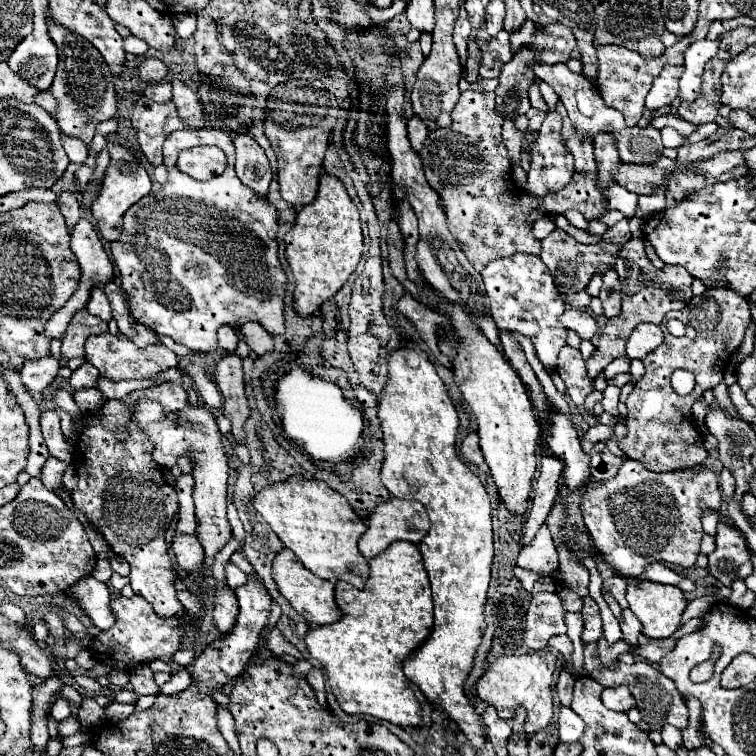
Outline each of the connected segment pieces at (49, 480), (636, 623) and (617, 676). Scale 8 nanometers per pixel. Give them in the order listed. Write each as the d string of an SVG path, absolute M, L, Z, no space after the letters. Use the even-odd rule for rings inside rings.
M50 456L46 460L44 468L42 468L42 482L44 482L44 486L48 486L52 492L58 490L60 484L62 484L62 474L64 474L66 468L68 468L68 462L62 462L62 460Z
M624 610L620 616L620 628L624 632L624 642L628 646L636 646L636 640L640 636L640 620L632 614L632 610Z
M590 642L584 646L584 670L590 678L600 682L604 688L616 688L626 684L630 688L630 694L634 696L638 710L642 714L642 720L650 724L650 730L660 730L664 724L672 724L678 730L684 730L688 726L688 708L684 704L684 698L680 698L680 692L676 690L676 684L666 678L658 668L646 662L634 662L632 666L628 664L614 664L614 666L604 666L598 658L598 644Z

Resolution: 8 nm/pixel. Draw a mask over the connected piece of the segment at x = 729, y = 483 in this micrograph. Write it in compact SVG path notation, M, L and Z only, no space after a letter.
M722 470L722 474L720 474L720 488L724 490L724 494L728 498L734 496L734 478L732 478L732 474L728 470Z

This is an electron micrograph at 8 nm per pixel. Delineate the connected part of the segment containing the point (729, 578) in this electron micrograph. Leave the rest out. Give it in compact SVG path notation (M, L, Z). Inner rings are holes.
M722 516L718 522L716 550L708 556L710 574L724 586L730 586L734 580L744 580L752 574L750 556L746 536L734 524L726 524L726 516Z

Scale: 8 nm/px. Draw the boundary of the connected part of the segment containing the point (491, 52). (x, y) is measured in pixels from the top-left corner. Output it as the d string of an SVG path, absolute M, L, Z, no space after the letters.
M476 30L474 38L478 40L480 52L482 52L482 64L479 68L479 76L485 79L498 78L502 66L512 60L510 50L510 34L502 30L496 36L490 36L486 30Z

